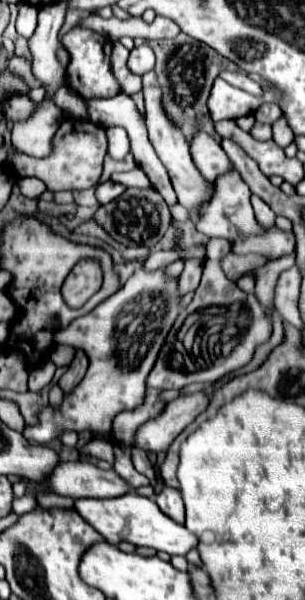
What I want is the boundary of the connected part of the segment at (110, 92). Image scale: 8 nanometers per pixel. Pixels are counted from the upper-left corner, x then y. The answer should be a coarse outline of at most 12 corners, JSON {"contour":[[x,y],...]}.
{"contour":[[82,27],[68,31],[68,83],[76,93],[120,93],[112,43]]}

